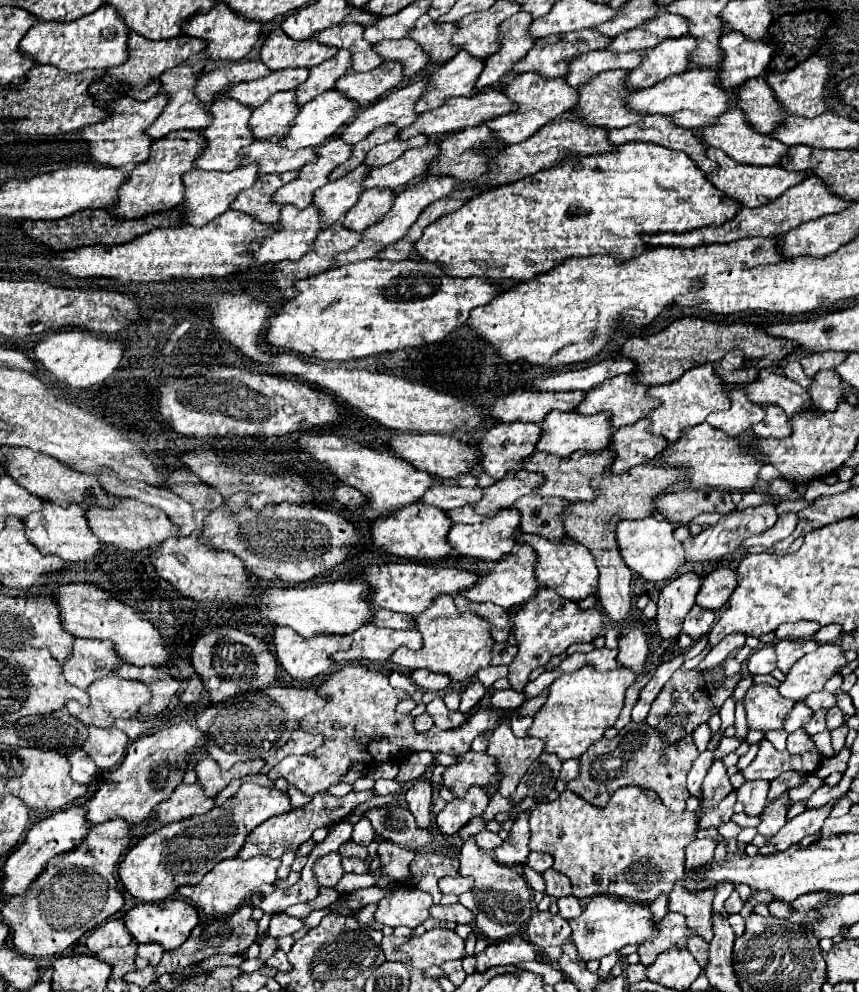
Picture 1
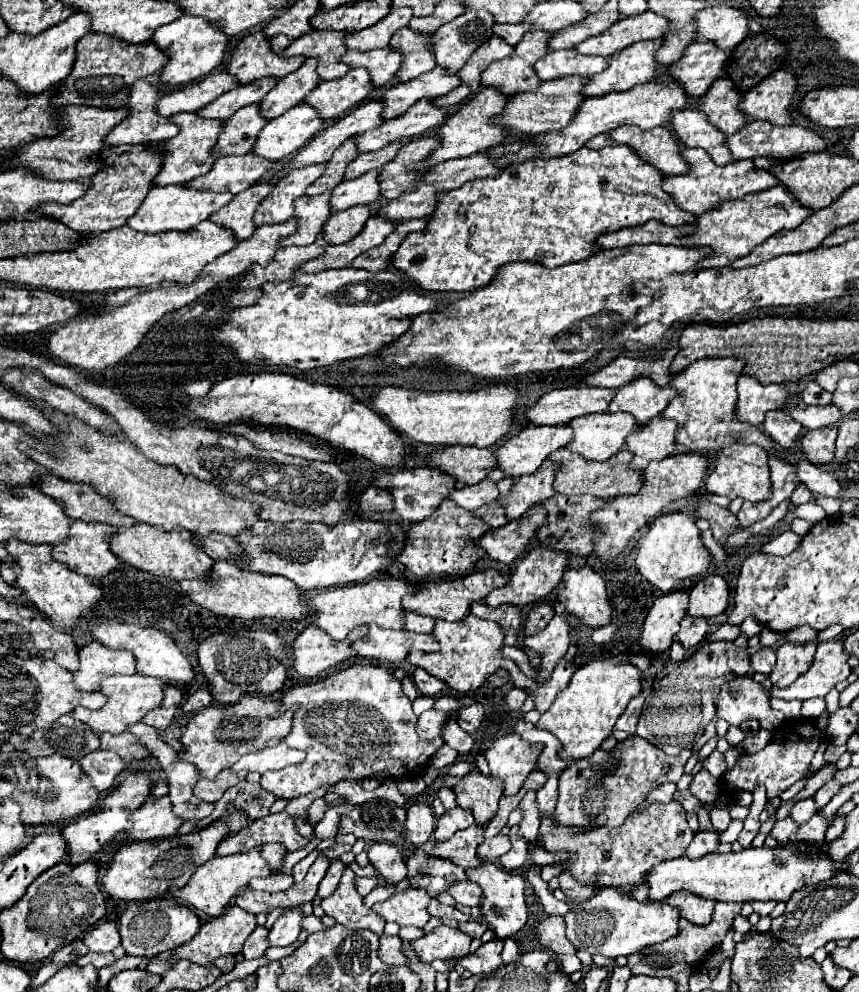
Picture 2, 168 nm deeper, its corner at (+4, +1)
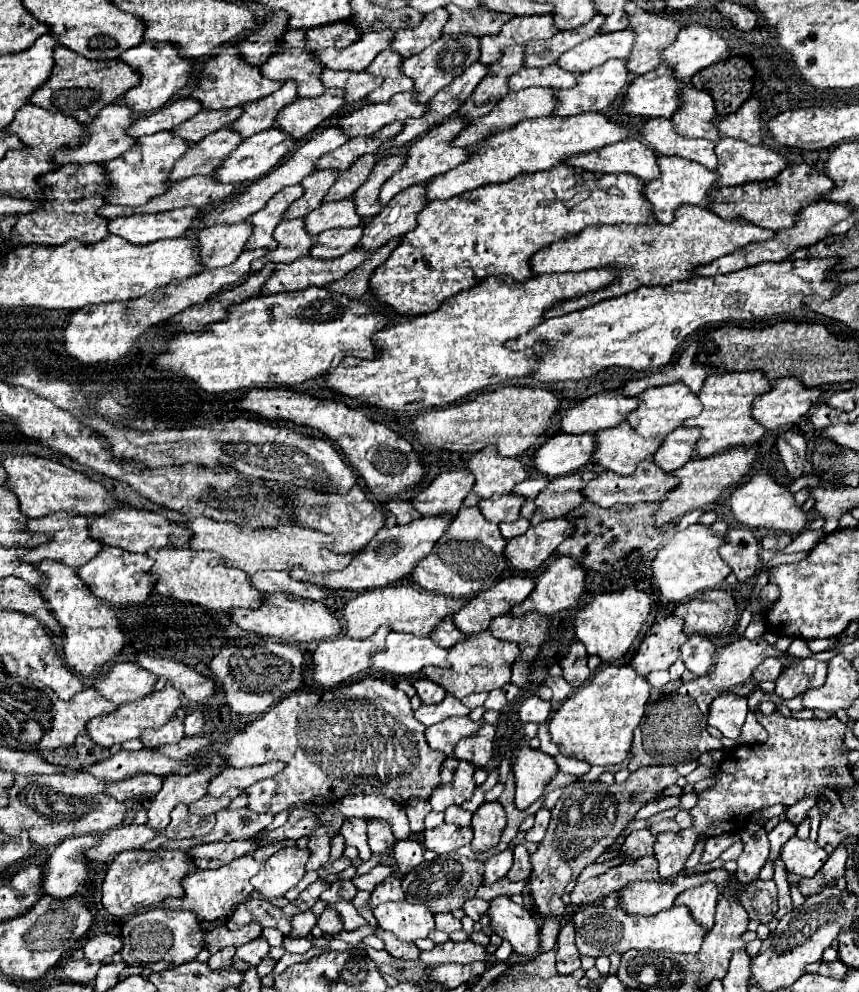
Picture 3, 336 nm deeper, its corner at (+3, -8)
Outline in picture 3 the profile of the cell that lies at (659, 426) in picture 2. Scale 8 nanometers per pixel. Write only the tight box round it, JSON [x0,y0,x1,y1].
[652,427,700,473]

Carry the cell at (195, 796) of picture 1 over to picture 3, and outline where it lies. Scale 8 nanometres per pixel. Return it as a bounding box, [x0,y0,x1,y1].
[86,825,160,863]

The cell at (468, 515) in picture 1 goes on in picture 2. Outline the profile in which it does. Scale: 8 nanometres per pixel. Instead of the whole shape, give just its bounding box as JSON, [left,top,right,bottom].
[475,502,509,528]

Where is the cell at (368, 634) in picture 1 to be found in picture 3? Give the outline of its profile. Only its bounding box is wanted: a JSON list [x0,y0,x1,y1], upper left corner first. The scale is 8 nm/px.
[372,633,446,675]

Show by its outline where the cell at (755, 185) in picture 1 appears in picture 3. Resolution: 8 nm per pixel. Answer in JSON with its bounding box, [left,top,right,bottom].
[644,157,718,223]

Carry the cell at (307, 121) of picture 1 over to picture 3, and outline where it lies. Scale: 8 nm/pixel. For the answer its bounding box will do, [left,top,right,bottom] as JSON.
[214,127,298,183]

